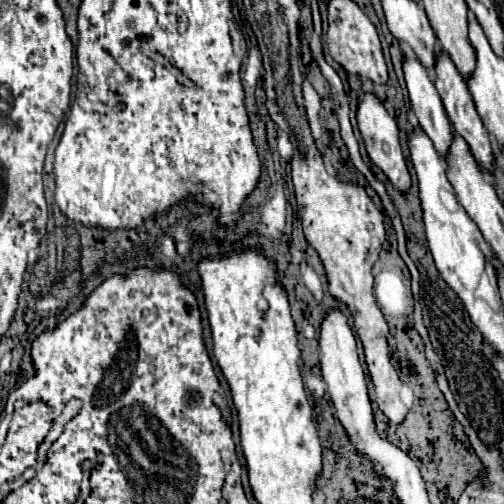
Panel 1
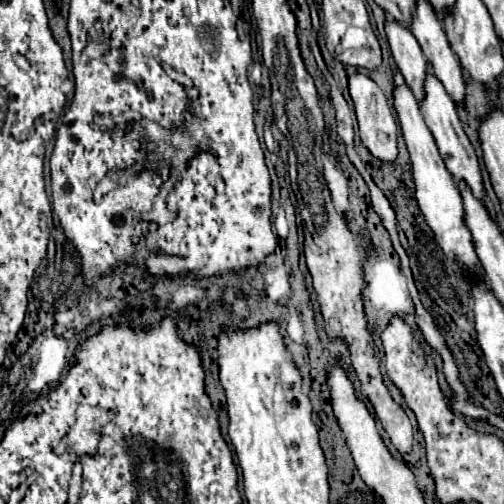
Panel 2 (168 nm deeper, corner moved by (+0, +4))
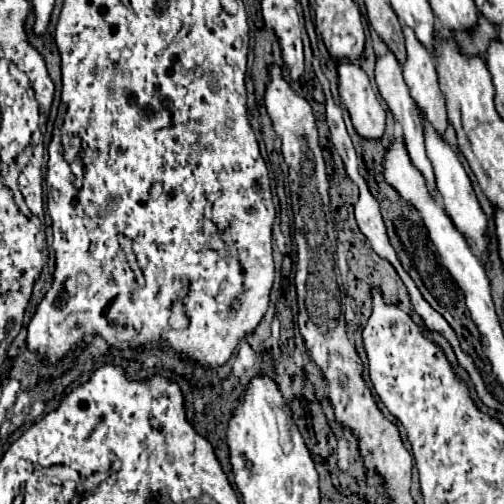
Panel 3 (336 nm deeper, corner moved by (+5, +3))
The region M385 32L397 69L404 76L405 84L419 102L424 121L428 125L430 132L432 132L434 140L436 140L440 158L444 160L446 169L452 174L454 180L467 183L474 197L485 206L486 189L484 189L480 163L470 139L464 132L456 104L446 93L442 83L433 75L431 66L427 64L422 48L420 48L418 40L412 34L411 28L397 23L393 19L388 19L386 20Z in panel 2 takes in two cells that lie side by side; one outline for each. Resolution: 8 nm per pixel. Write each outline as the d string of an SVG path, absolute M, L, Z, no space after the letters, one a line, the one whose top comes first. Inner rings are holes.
M386 20L385 34L393 59L404 76L405 84L418 102L426 97L427 61L409 26Z
M427 64L427 78L425 84L426 97L423 102L419 102L420 111L424 117L428 129L432 132L434 140L436 140L437 149L440 153L440 158L444 160L445 167L452 174L457 182L467 183L474 197L486 205L486 189L484 189L484 181L482 171L480 171L480 163L476 157L476 151L472 146L470 139L466 136L462 122L458 115L456 104L449 97L442 83L433 75L431 66Z

